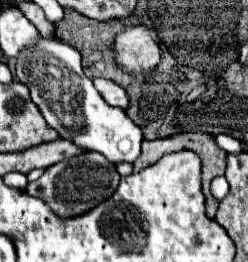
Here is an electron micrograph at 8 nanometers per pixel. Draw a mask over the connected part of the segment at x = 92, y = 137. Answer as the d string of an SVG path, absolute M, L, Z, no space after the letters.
M41 38L31 50L25 50L17 58L17 80L27 84L33 102L43 112L49 126L53 126L61 138L71 140L75 146L101 152L111 164L135 162L141 152L143 134L127 114L109 106L93 88L93 82L83 74L81 54L55 38Z

